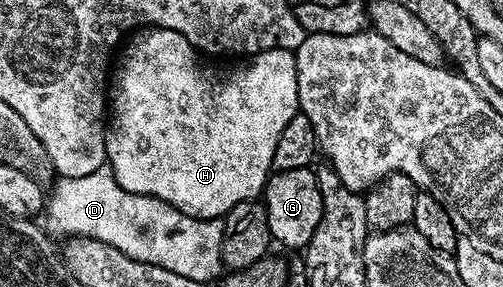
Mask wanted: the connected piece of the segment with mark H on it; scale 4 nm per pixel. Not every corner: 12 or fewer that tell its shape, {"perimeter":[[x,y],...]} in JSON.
{"perimeter":[[127,37],[106,164],[199,220],[257,199],[296,53]]}

